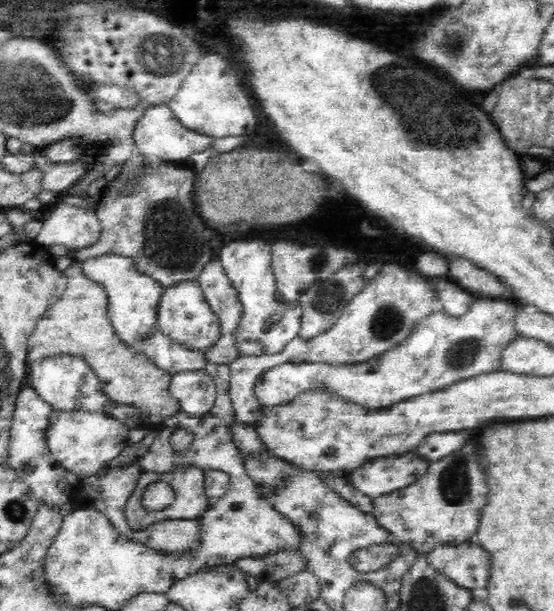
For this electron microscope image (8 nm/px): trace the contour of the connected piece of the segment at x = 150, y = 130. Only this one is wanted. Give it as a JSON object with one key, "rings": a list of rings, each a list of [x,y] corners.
{"rings":[[[168,103],[149,107],[135,128],[133,138],[137,142],[138,151],[144,154],[145,158],[163,160],[172,164],[187,160],[192,153],[212,150],[217,145],[217,136],[199,133],[183,125]]]}

